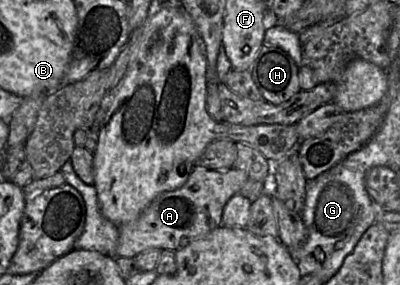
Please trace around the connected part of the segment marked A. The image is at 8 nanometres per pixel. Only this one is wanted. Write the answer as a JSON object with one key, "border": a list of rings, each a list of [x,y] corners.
{"border":[[[195,166],[182,187],[160,193],[137,219],[118,227],[116,256],[134,258],[149,248],[177,251],[188,241],[204,237],[222,225],[226,203],[233,195],[240,193],[247,181],[247,174],[235,167],[208,170]]]}

